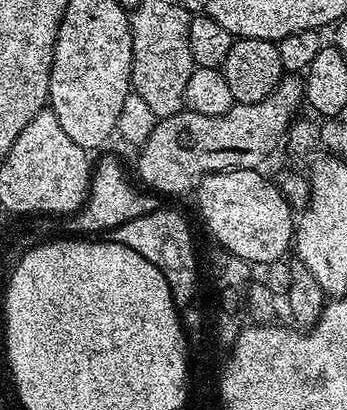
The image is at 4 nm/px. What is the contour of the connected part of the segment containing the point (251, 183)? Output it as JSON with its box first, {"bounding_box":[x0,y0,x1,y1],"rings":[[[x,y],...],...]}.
{"bounding_box":[194,169,294,265],"rings":[[[256,169],[219,171],[207,175],[194,192],[200,215],[209,233],[217,239],[215,242],[253,265],[284,259],[294,243],[294,209],[275,182],[260,173]]]}

